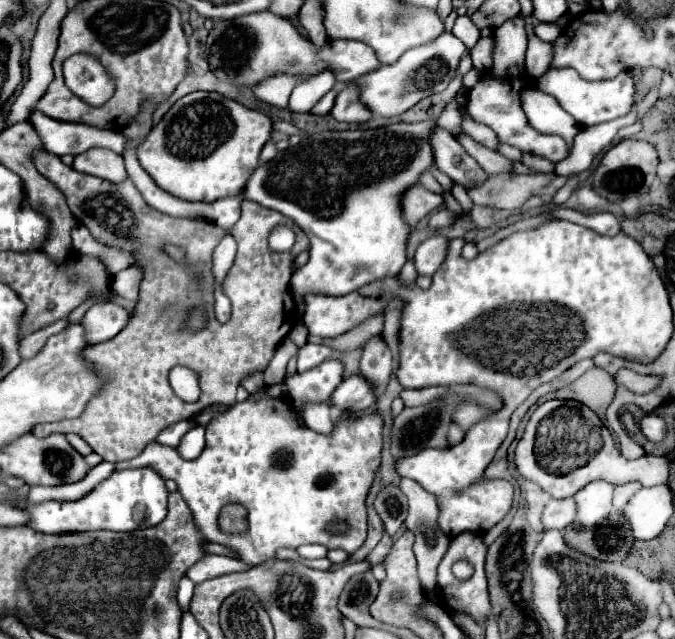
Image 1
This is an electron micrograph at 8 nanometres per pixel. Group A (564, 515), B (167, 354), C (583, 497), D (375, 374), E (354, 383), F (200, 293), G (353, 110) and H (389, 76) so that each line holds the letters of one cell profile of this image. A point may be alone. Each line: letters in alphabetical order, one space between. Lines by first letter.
A
B F
C
D
E
G
H

